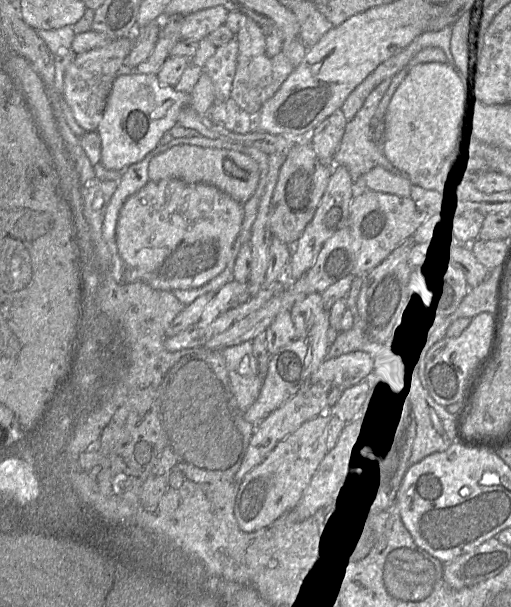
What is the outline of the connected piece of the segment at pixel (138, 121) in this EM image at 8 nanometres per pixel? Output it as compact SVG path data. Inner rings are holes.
M203 71L190 93L161 84L155 74L132 73L116 77L96 130L101 139L102 165L107 169L124 171L159 145L161 137L177 124L184 107L191 106L199 114L208 114L214 103L213 83Z

